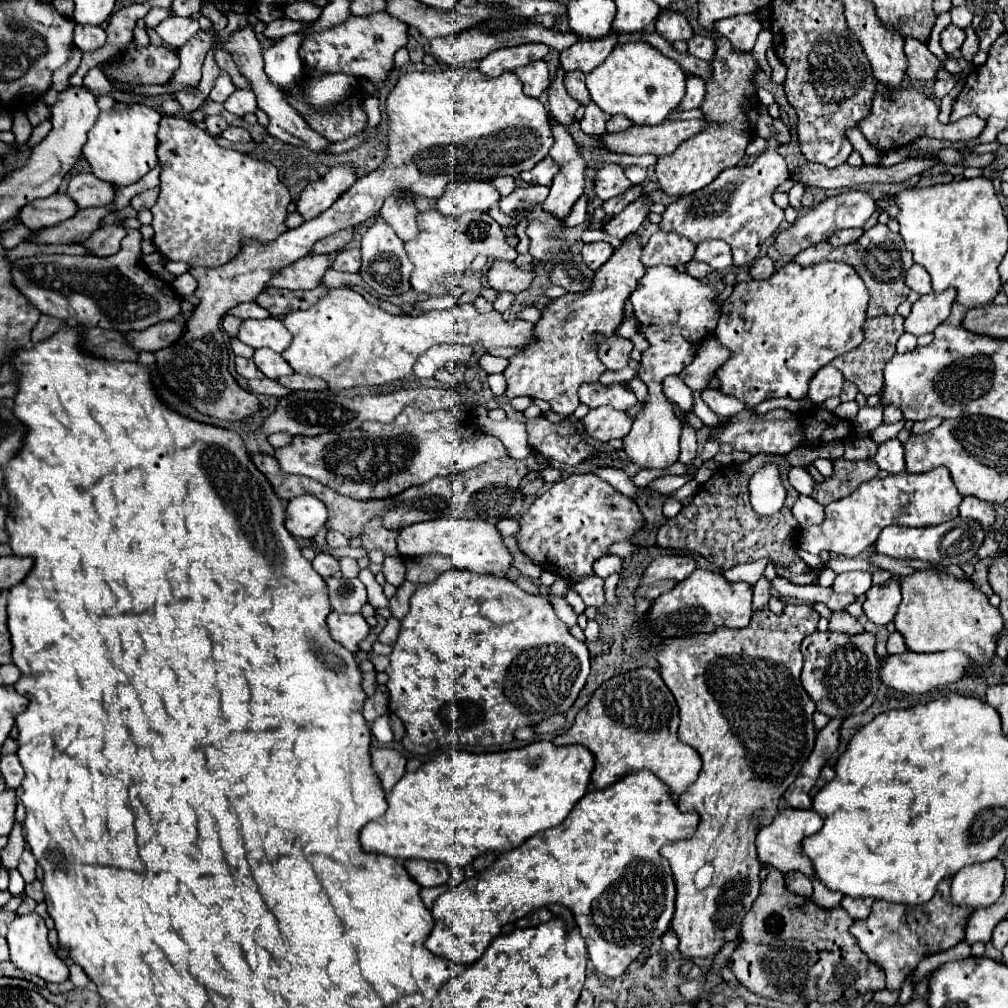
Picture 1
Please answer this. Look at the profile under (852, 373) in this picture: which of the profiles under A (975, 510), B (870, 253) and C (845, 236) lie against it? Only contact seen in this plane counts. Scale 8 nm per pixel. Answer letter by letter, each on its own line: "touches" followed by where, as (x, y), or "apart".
A: apart
B: touches (881, 315)
C: apart

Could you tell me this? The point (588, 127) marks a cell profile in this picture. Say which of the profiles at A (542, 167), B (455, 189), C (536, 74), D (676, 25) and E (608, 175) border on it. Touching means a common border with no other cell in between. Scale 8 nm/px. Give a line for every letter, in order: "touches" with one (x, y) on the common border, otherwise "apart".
A: apart
B: apart
C: apart
D: apart
E: apart

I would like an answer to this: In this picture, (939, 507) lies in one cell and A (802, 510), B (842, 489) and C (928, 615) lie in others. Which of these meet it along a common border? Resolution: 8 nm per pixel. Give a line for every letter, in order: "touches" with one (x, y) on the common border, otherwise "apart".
A: touches (816, 524)
B: touches (852, 492)
C: apart

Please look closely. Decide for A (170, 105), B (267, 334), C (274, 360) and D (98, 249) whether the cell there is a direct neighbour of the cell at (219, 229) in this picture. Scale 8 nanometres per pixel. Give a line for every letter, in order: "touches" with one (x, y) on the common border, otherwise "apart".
A: touches (171, 114)
B: apart
C: apart
D: apart

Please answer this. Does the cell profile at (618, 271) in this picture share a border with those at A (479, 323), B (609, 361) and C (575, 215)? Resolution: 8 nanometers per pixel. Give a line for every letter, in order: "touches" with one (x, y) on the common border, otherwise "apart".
A: touches (534, 341)
B: touches (596, 349)
C: apart

